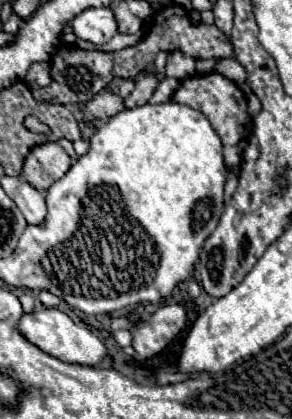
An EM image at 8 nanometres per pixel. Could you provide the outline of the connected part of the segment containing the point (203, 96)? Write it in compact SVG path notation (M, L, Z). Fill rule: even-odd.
M212 71L206 75L192 75L192 77L186 77L184 81L180 81L180 85L174 91L174 95L170 97L170 101L188 105L206 115L206 119L210 121L210 125L222 139L226 169L236 171L236 175L240 175L242 153L248 145L248 135L252 133L252 117L248 115L248 101L246 101L244 91L234 81L228 81L228 77Z

